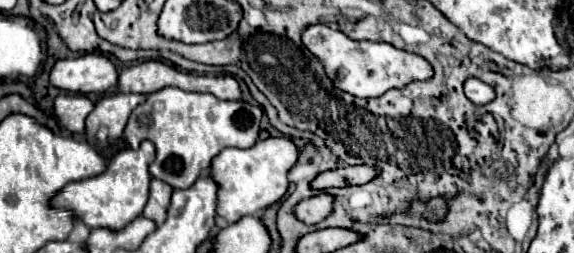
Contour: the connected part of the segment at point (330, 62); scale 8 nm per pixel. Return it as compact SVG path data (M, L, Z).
M313 24L303 32L303 46L319 58L333 86L349 92L357 98L379 98L391 88L401 88L413 80L413 76L431 76L433 68L421 56L399 50L387 42L351 40L339 30L331 30L325 24Z

